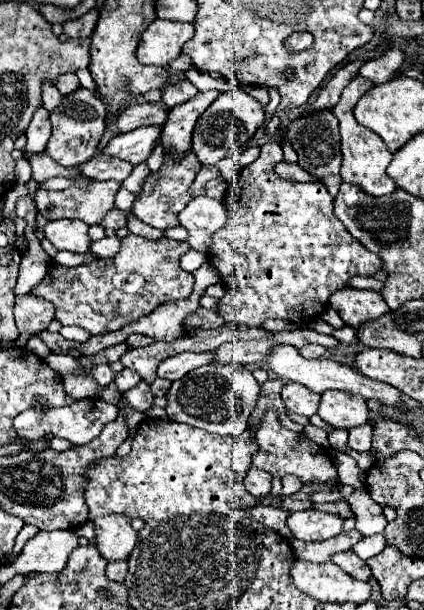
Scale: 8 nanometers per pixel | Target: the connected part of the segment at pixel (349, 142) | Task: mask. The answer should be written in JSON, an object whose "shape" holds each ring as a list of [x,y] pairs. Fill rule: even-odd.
{"shape":[[[360,75],[356,79],[350,81],[350,85],[342,91],[340,101],[334,105],[334,115],[340,121],[340,135],[342,135],[342,181],[344,183],[354,183],[358,187],[362,187],[366,193],[380,197],[380,195],[388,195],[396,189],[396,183],[388,177],[386,167],[392,161],[392,153],[388,151],[386,143],[380,139],[380,135],[376,135],[374,131],[368,131],[366,127],[358,125],[354,119],[354,107],[360,101],[360,97],[372,87],[372,83],[368,79],[362,79]]]}

